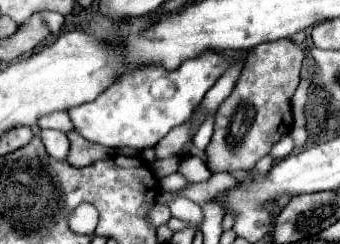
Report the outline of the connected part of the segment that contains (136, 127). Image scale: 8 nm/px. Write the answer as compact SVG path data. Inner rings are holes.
M205 52L201 58L185 60L176 71L163 68L141 68L127 76L121 76L113 88L105 90L97 100L81 104L69 110L75 130L89 142L107 148L149 148L155 146L173 126L187 122L205 96L205 92L233 66L231 56L217 52Z

